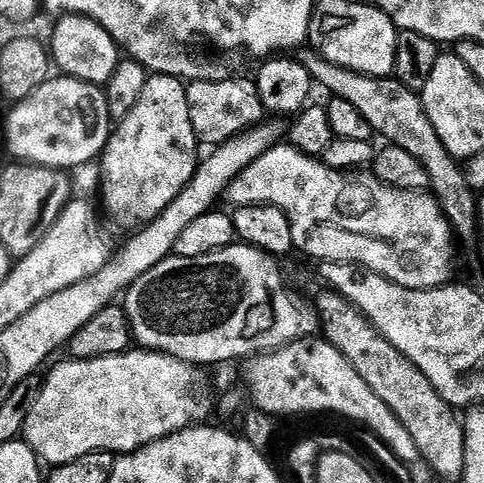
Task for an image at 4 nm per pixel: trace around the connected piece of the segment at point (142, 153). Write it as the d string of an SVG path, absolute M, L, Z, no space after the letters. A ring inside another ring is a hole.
M155 75L148 76L144 90L141 91L140 97L137 99L136 105L125 115L123 120L112 128L111 137L107 140L107 145L103 148L99 165L99 185L103 188L103 209L126 231L135 231L140 227L152 221L154 217L159 217L165 211L165 207L169 207L169 203L173 203L173 199L177 199L177 195L181 192L188 183L191 182L191 177L201 160L201 144L198 138L195 137L193 123L189 119L189 99L187 98L187 85L182 80L173 76Z

